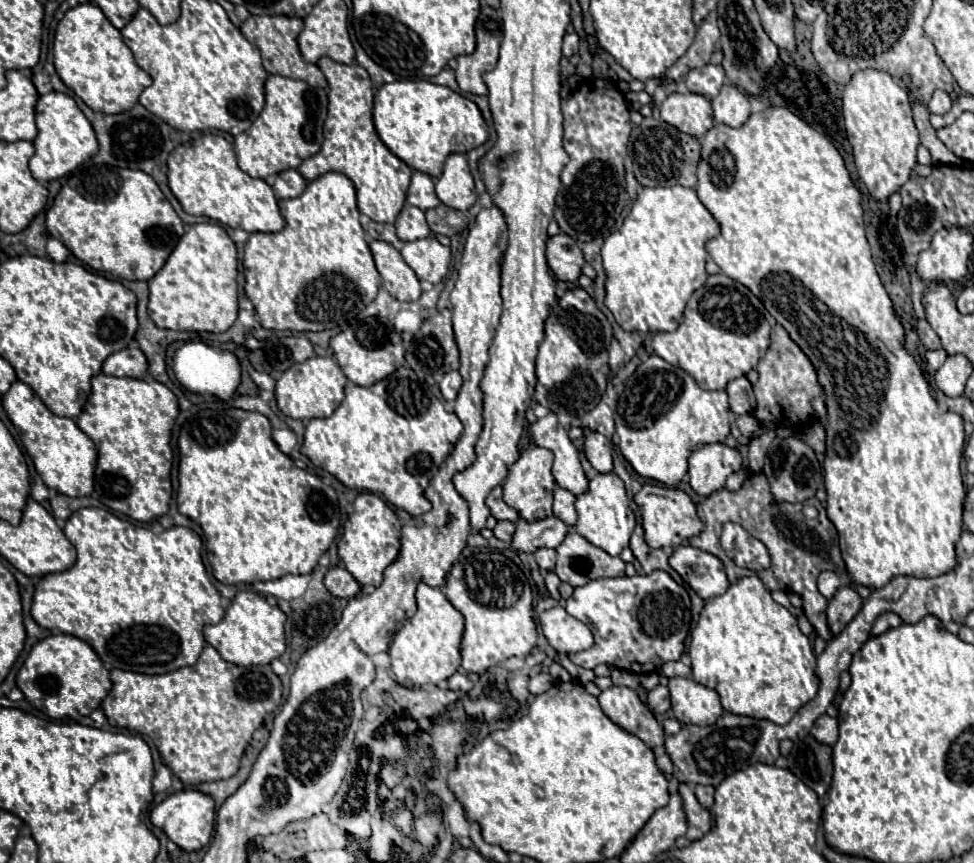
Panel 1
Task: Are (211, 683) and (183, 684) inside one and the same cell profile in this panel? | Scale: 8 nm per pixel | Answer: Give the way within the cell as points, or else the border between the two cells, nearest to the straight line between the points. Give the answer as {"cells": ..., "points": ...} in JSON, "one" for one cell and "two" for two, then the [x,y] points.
{"cells":"one","points":[[197,680],[188,676]]}

